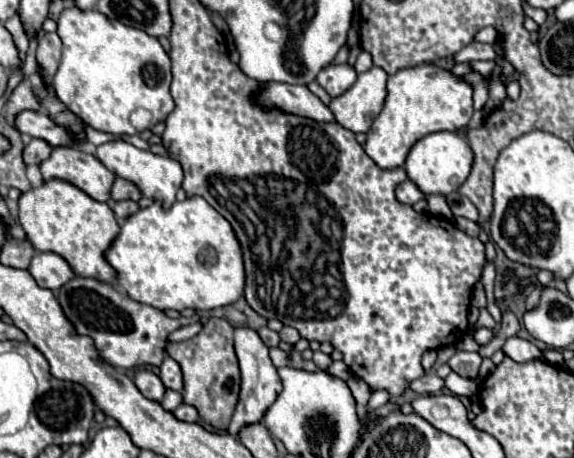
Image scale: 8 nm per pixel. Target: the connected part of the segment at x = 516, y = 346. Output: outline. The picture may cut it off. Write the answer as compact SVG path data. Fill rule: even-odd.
M508 337L502 351L506 353L506 357L510 357L516 363L528 363L528 361L542 359L542 351L530 341L520 339L520 337Z

